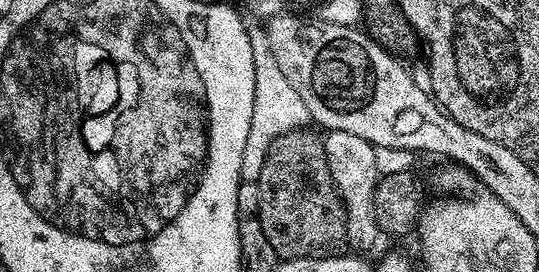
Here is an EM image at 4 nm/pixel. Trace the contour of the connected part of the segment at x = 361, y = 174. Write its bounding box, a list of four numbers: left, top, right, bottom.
[323,130,381,252]

